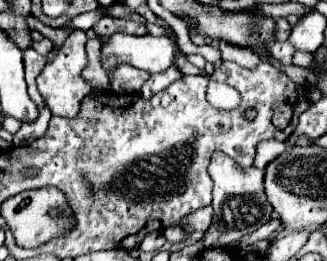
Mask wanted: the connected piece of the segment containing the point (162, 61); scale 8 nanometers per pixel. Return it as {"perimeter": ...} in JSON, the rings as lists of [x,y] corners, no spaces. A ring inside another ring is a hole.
{"perimeter":[[[120,31],[110,35],[100,49],[102,67],[108,73],[108,77],[122,63],[134,65],[148,73],[160,73],[172,65],[174,53],[176,45],[168,37],[136,37]]]}

